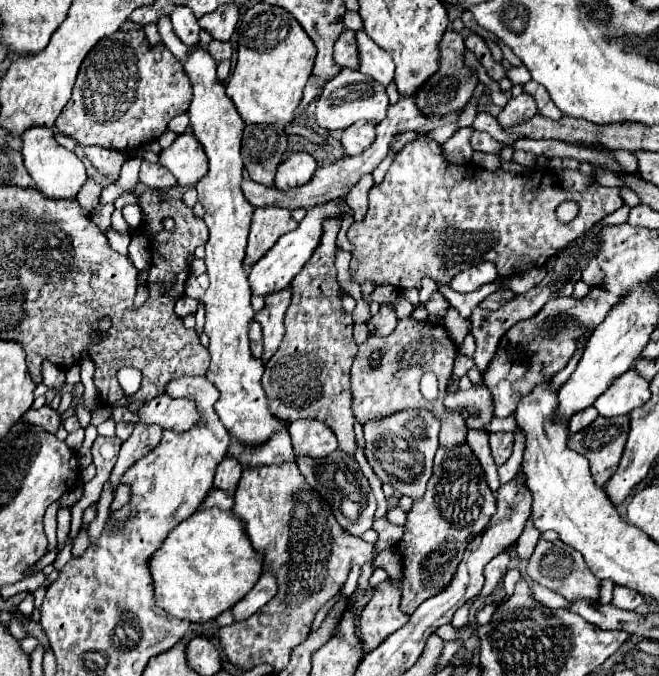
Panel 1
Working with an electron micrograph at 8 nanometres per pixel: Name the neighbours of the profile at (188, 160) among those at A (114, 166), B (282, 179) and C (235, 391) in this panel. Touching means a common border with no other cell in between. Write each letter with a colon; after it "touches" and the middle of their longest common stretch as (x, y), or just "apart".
A: apart
B: apart
C: touches (204, 152)

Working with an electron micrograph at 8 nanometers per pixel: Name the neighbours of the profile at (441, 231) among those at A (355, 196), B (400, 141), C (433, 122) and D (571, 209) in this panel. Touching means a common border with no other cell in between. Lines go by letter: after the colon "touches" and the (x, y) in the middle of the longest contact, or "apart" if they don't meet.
A: touches (367, 206)
B: touches (408, 144)
C: touches (431, 140)
D: touches (575, 214)

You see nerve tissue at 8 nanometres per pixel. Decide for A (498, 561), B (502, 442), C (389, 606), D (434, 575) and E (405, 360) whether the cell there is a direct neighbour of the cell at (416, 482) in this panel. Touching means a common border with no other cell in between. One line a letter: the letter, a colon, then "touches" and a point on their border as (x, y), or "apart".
A: apart
B: apart
C: apart
D: touches (430, 475)
E: touches (410, 408)

